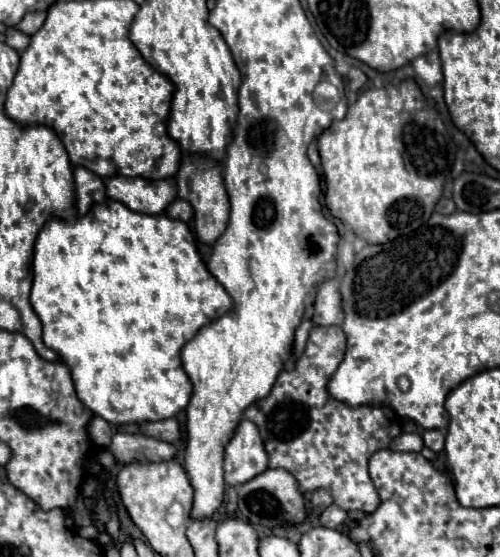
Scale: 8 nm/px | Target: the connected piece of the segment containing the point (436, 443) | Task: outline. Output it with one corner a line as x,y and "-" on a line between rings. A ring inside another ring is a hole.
427,429
427,431
423,431
423,433
421,433
421,437
423,437
423,445
425,445
425,447
429,447
431,451
435,451
435,453
443,451
445,435
443,435
441,431
437,431
437,429

